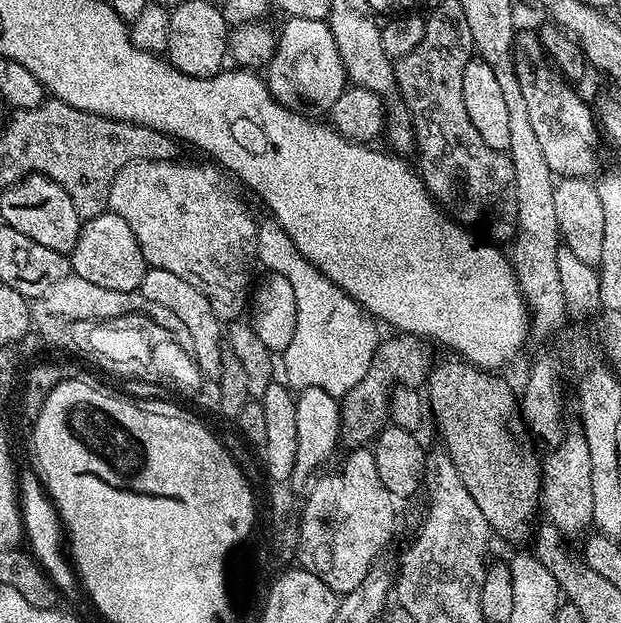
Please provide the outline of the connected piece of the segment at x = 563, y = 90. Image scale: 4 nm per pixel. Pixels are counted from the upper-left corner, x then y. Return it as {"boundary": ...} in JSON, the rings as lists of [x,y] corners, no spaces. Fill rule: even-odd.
{"boundary":[[[520,30],[515,37],[515,72],[517,73],[517,81],[521,81],[521,93],[525,97],[525,105],[529,109],[529,122],[533,124],[533,133],[537,136],[537,142],[541,145],[541,154],[545,156],[545,161],[549,165],[549,169],[555,172],[556,176],[564,177],[571,176],[573,178],[581,178],[581,177],[591,177],[596,174],[600,170],[599,167],[599,135],[601,139],[601,127],[597,122],[597,115],[594,110],[591,111],[587,108],[587,103],[582,99],[581,96],[578,95],[577,92],[574,91],[572,84],[568,82],[568,80],[564,79],[562,75],[559,74],[558,71],[555,70],[554,67],[548,65],[544,62],[545,56],[543,53],[543,46],[539,43],[538,34],[532,33],[531,35],[527,31]]]}

